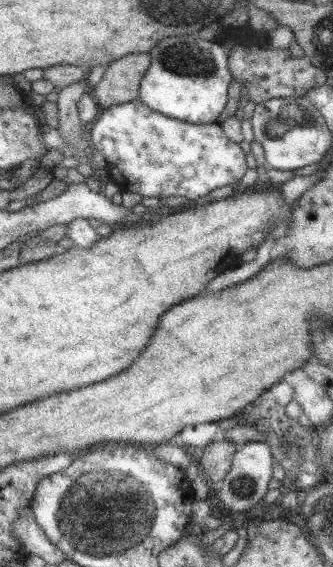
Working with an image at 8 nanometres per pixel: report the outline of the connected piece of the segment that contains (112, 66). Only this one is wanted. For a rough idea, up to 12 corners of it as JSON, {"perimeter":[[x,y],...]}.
{"perimeter":[[148,53],[110,62],[93,89],[101,109],[138,98]]}

